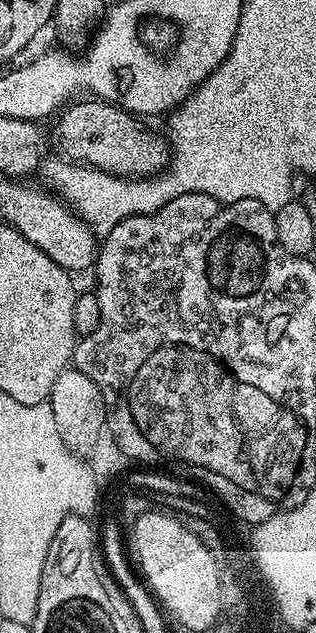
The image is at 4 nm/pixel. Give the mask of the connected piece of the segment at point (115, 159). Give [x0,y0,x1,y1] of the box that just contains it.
[56,98,169,178]

